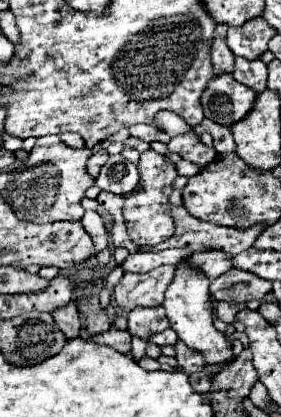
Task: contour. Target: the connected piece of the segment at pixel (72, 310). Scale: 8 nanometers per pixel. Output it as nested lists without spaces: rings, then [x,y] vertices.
[[[70,301],[64,309],[58,309],[58,311],[52,311],[52,317],[58,325],[58,329],[68,337],[68,339],[74,339],[80,335],[80,317],[78,317],[78,311],[76,311],[76,303]]]

